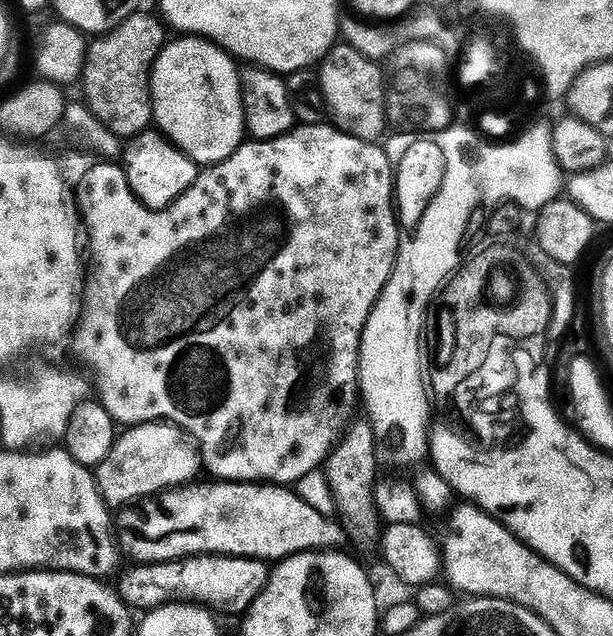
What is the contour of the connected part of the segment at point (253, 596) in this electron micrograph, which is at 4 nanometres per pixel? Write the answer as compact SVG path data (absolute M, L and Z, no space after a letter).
M213 556L200 558L195 561L193 568L184 568L181 565L171 564L140 564L136 569L122 577L118 583L120 596L133 610L151 610L159 608L165 603L167 592L187 591L197 601L211 606L217 613L225 612L228 616L243 617L253 602L262 594L268 584L270 568L263 560L254 560L247 556Z

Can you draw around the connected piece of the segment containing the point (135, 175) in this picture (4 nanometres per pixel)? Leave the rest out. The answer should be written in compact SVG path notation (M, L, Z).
M149 130L127 141L128 149L122 152L122 167L132 192L147 208L169 208L178 197L186 194L198 175L198 166L176 147L163 132Z

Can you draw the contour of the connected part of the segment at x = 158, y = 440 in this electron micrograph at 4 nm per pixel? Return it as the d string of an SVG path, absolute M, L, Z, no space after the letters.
M153 422L151 424L137 424L125 429L114 441L109 456L95 469L96 483L100 488L100 495L111 509L118 510L137 503L138 499L146 500L160 495L161 492L175 490L179 487L191 485L203 469L203 456L200 444L184 429L167 422Z

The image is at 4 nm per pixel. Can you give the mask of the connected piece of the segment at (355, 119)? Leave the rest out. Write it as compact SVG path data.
M346 42L337 43L328 51L328 55L318 65L318 79L320 89L324 95L324 107L331 123L347 136L353 136L365 142L380 142L385 139L389 131L388 123L388 94L386 87L386 72L380 69L381 65L369 56L363 56L356 48L351 48Z

